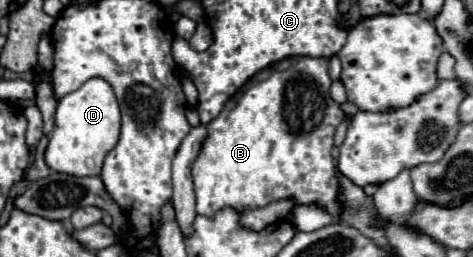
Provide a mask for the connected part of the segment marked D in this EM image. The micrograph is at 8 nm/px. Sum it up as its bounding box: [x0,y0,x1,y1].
[46,78,120,176]

